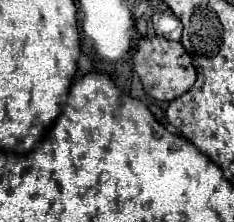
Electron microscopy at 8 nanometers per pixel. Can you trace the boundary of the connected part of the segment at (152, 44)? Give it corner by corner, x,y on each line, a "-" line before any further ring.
146,36
138,42
136,54
132,58
132,68
140,76
144,92
160,102
170,102
192,88
196,82
196,70
192,66
190,56
182,48
180,42
170,42
160,36

